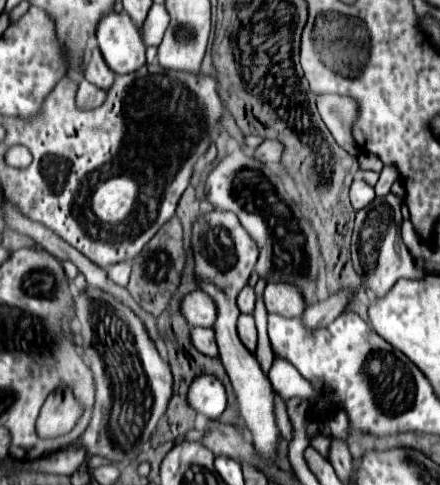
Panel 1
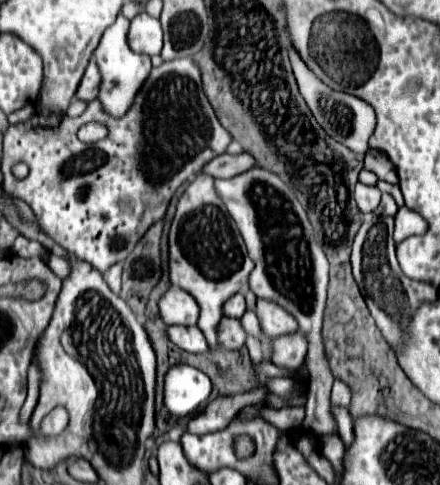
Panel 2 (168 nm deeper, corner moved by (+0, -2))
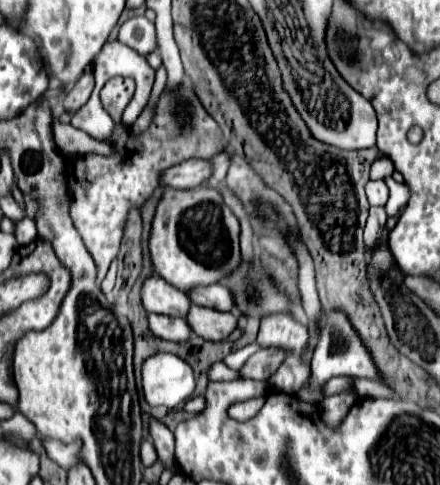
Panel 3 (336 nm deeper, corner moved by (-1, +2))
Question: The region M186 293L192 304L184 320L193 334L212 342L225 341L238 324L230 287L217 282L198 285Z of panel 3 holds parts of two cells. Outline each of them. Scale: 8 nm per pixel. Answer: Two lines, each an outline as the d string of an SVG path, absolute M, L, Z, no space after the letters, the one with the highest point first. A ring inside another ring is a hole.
M223 282L212 283L210 285L198 285L197 288L189 289L186 293L193 304L220 310L220 312L234 311L233 292Z
M191 304L185 321L194 335L208 341L221 342L237 327L238 315L232 312L220 312L198 304Z

